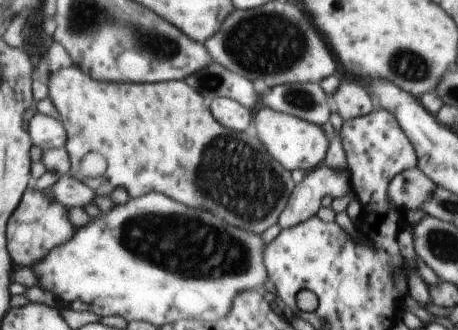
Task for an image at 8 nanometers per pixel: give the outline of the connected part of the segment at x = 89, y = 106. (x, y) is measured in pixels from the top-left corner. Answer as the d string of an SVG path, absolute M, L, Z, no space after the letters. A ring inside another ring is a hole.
M71 64L69 67L59 69L48 77L48 98L57 110L58 120L61 122L66 133L65 151L69 156L68 175L80 182L83 182L95 195L109 196L115 187L121 187L127 191L128 197L137 197L143 195L147 191L163 191L163 195L171 195L171 199L179 199L179 203L187 203L187 207L195 207L195 209L203 209L203 211L211 211L213 215L219 215L225 223L261 234L271 225L277 223L277 217L281 217L282 211L289 201L290 194L293 193L293 181L291 181L291 173L284 168L282 164L278 164L259 141L254 124L251 122L245 131L232 132L230 129L219 125L211 115L209 109L203 105L201 95L194 89L191 89L187 83L183 81L167 81L167 83L103 83L103 81L95 81L89 75L83 75L79 71L79 67ZM87 153L97 153L103 155L103 159L107 161L105 171L99 177L85 177L77 167L81 157L85 157Z

